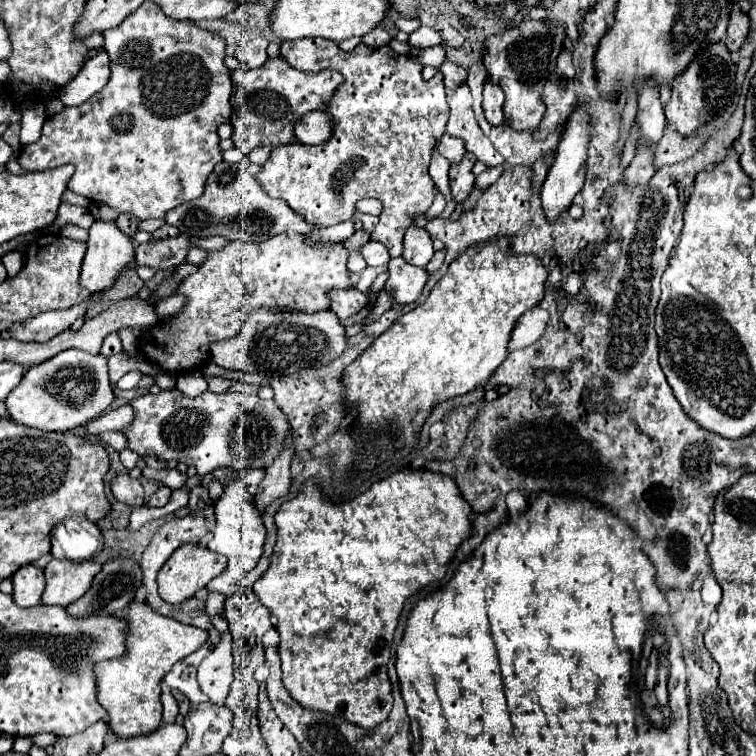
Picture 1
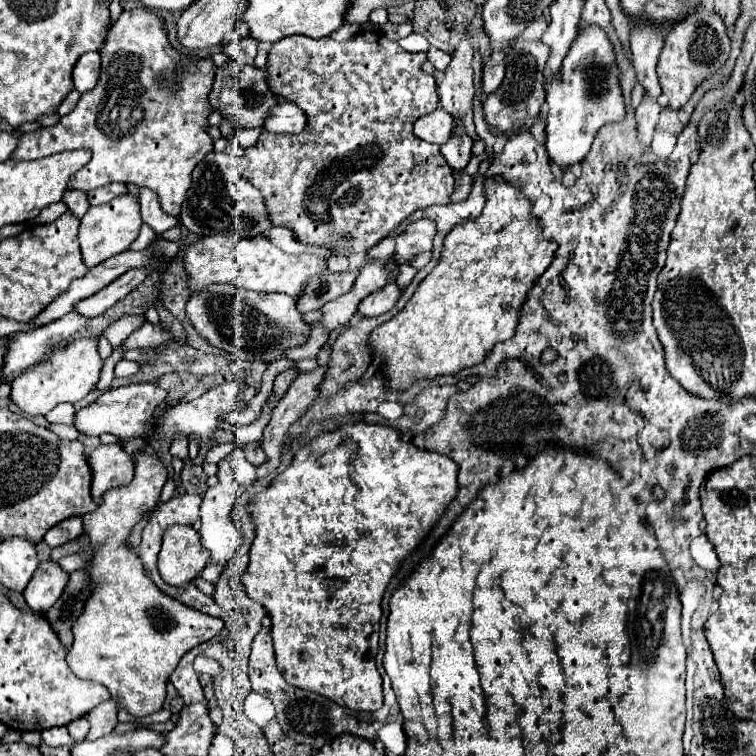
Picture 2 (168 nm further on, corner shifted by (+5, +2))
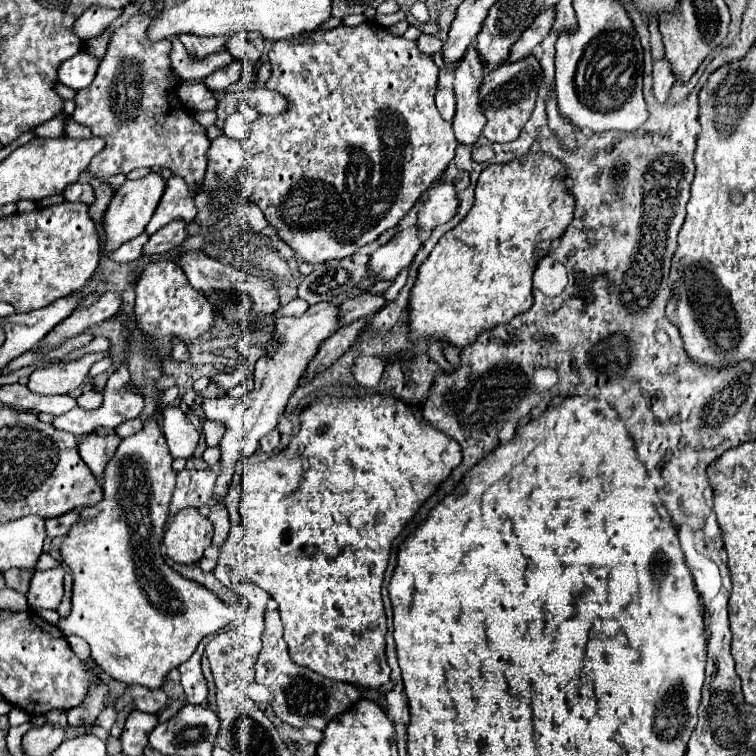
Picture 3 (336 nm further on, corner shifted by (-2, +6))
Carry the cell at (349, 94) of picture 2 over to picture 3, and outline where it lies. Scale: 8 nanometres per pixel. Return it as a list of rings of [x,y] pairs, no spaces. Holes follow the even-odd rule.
[[[363,22],[359,26],[337,26],[325,34],[317,36],[297,36],[291,40],[279,40],[273,42],[273,48],[269,50],[269,62],[271,62],[271,78],[267,80],[265,88],[277,90],[287,98],[287,112],[277,116],[263,116],[259,114],[257,120],[249,124],[251,136],[243,142],[245,148],[245,164],[239,170],[239,182],[245,186],[247,194],[255,200],[255,204],[265,214],[267,222],[277,230],[277,236],[295,252],[297,258],[309,264],[323,264],[333,258],[343,258],[347,254],[355,254],[361,246],[377,240],[385,230],[397,226],[397,222],[409,212],[409,208],[419,200],[419,196],[431,186],[435,178],[443,174],[447,164],[455,156],[457,140],[451,130],[451,122],[445,122],[441,114],[435,108],[435,92],[437,92],[437,74],[439,68],[431,60],[431,56],[419,52],[417,44],[411,40],[405,40],[403,36],[391,36],[383,26],[377,26],[375,22]]]

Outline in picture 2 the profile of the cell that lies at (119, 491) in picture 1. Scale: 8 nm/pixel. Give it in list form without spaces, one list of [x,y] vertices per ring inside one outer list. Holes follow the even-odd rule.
[[[100,444],[88,458],[92,468],[92,496],[102,498],[104,492],[126,486],[134,478],[132,458],[118,446]]]

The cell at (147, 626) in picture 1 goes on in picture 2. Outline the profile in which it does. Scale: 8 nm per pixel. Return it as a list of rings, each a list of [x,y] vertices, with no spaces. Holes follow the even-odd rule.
[[[144,452],[134,456],[136,462],[136,474],[134,480],[128,486],[112,488],[104,494],[102,504],[94,510],[82,516],[84,530],[90,536],[90,548],[96,550],[88,572],[92,580],[96,582],[96,588],[92,596],[88,598],[84,612],[74,628],[74,644],[70,646],[70,652],[66,656],[68,666],[72,672],[76,672],[82,680],[92,680],[108,688],[110,696],[118,702],[120,708],[124,708],[132,718],[144,718],[154,712],[158,712],[166,698],[166,682],[172,674],[172,668],[180,662],[180,656],[188,652],[190,648],[212,640],[222,630],[222,620],[204,616],[202,612],[196,612],[192,608],[182,608],[180,602],[164,596],[146,576],[140,560],[136,560],[136,554],[124,544],[128,538],[132,526],[140,522],[140,518],[152,510],[160,498],[162,486],[166,482],[166,468],[158,458],[152,458]]]

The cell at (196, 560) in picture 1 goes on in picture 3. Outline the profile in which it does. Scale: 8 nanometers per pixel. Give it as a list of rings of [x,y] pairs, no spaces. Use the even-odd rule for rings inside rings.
[[[185,508],[177,512],[165,530],[163,544],[167,556],[181,564],[195,564],[203,558],[203,550],[211,544],[213,524],[201,516],[197,508]]]

